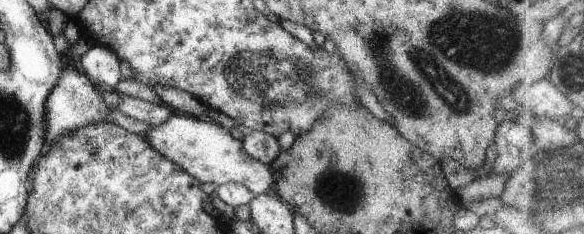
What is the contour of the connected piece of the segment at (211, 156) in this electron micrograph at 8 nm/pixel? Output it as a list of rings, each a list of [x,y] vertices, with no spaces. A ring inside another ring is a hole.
[[[172,112],[167,122],[150,127],[145,138],[162,157],[178,164],[202,185],[210,182],[218,188],[230,182],[239,183],[246,186],[255,196],[259,196],[270,191],[274,183],[269,166],[252,159],[243,150],[242,142],[233,138],[228,129],[215,123],[203,122],[201,118]]]

